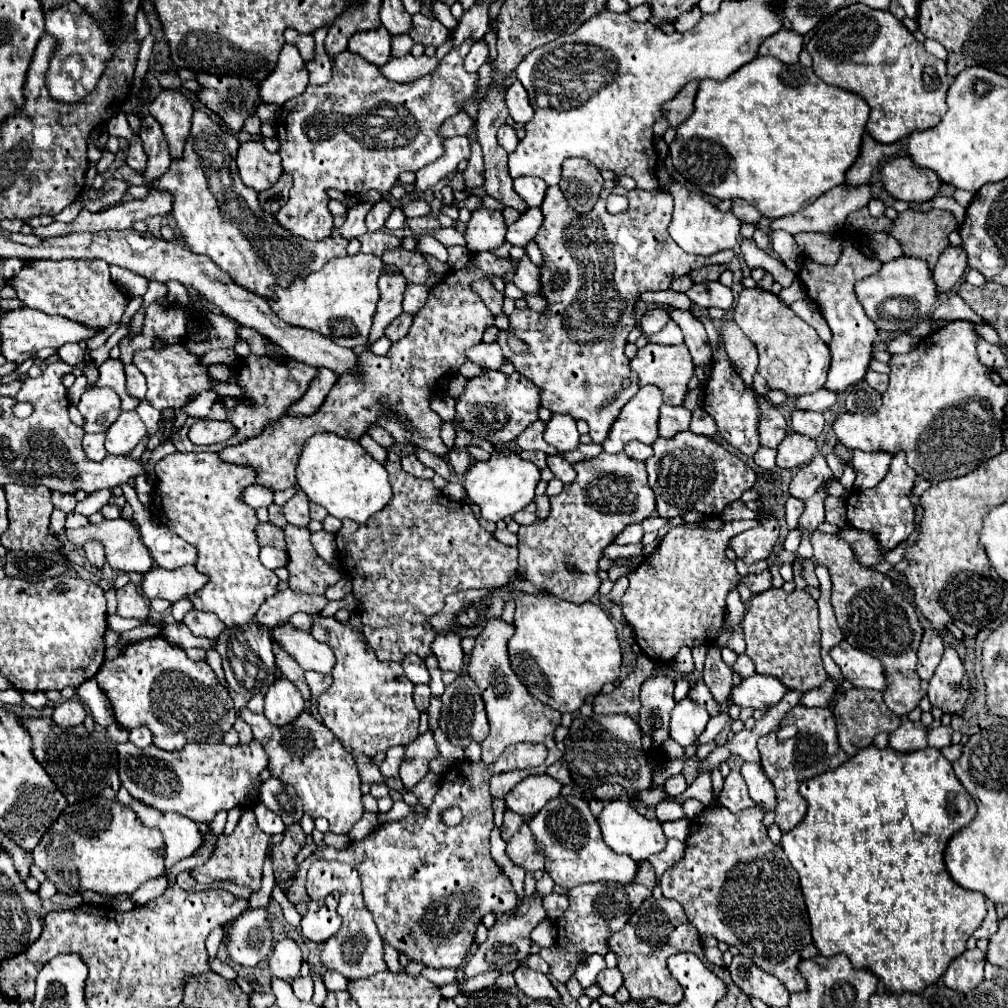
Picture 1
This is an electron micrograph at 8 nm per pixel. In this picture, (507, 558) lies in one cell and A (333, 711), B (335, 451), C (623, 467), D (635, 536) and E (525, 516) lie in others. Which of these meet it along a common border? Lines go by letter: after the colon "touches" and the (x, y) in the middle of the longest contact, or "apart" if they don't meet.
A: touches (375, 652)
B: touches (382, 507)
C: touches (517, 557)
D: apart
E: apart

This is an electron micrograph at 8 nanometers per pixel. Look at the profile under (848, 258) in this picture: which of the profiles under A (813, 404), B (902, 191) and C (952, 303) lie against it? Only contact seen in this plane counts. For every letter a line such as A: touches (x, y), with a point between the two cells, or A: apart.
A: touches (829, 390)
B: apart
C: apart

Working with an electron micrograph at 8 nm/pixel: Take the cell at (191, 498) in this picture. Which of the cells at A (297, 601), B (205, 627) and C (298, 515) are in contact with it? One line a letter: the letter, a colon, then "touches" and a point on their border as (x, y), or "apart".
A: touches (264, 601)
B: touches (212, 614)
C: apart

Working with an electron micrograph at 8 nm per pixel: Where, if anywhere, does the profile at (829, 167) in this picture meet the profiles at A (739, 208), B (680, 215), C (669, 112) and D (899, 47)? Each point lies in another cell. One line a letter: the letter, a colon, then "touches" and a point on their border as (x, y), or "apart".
A: touches (751, 205)
B: touches (694, 189)
C: touches (693, 106)
D: touches (849, 91)

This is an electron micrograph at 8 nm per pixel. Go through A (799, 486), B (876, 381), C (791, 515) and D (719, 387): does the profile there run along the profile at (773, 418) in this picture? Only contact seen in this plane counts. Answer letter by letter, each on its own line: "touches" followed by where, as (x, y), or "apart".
A: apart
B: apart
C: apart
D: touches (757, 419)

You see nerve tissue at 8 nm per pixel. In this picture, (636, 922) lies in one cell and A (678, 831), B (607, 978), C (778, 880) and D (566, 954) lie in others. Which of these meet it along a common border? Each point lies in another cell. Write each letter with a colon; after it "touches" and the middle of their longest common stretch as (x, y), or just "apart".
A: apart
B: touches (621, 973)
C: touches (685, 914)
D: touches (625, 924)

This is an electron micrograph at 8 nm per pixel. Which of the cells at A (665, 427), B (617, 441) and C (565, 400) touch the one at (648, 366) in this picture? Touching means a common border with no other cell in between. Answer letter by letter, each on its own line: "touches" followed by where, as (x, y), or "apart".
A: touches (671, 404)
B: touches (657, 387)
C: touches (634, 372)

